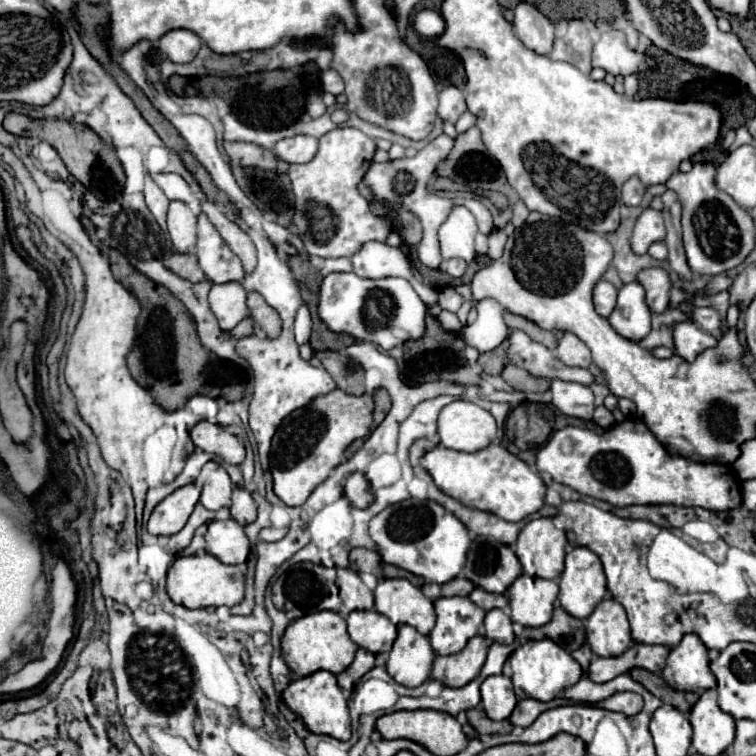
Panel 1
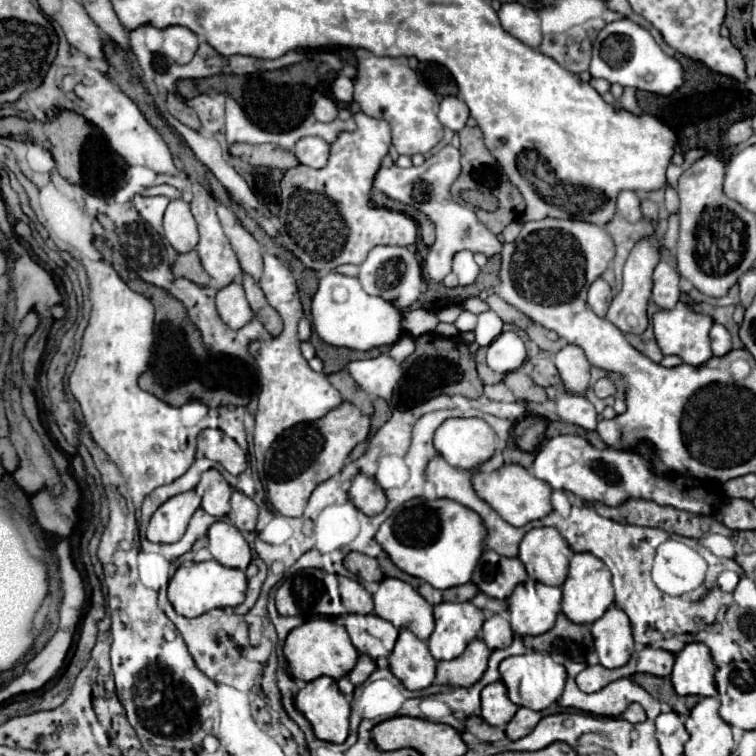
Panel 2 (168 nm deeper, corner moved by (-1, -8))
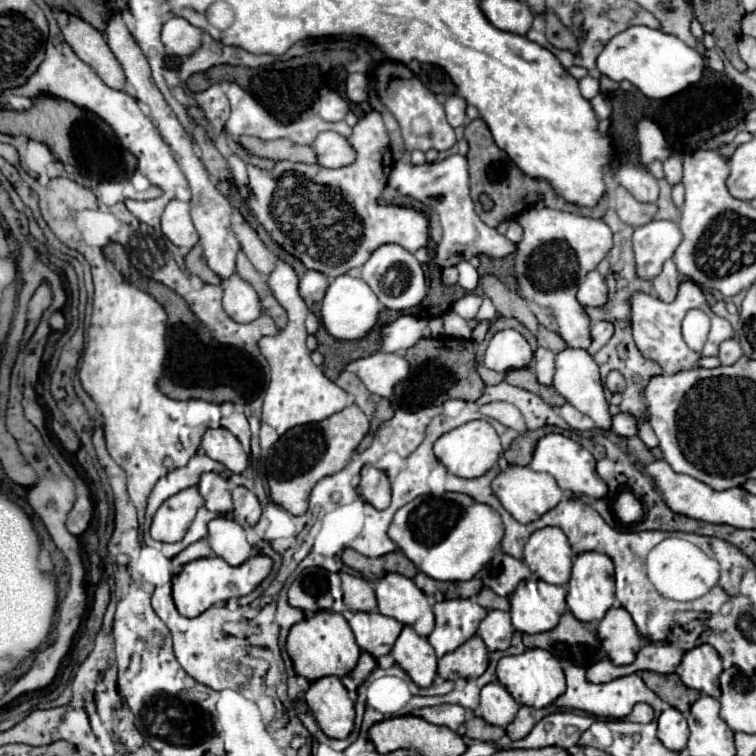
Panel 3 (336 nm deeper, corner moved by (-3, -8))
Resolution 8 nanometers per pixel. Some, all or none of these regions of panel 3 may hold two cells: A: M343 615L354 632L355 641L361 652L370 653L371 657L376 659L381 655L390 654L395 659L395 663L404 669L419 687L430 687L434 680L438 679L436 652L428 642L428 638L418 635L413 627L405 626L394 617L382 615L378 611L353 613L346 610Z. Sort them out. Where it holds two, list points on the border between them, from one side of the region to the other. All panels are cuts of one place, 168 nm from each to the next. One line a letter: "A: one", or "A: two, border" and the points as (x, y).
A: two, border (405, 626), (399, 632), (389, 653)

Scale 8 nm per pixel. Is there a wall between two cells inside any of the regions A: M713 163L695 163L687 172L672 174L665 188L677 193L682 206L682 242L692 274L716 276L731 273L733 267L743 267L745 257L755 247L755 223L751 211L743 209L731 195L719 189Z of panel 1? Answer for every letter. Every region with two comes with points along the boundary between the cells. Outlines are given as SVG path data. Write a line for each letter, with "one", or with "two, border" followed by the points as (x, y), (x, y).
A: one

